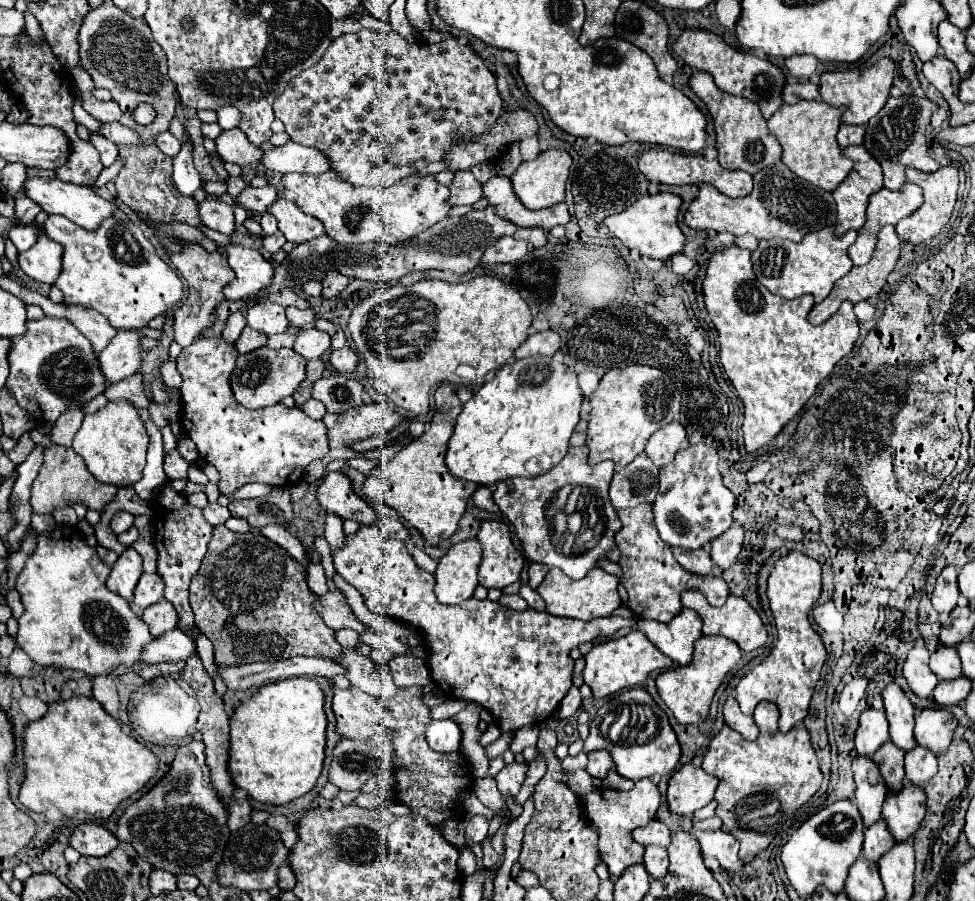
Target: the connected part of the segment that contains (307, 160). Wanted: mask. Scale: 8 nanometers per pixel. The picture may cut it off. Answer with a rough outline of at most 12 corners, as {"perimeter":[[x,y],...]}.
{"perimeter":[[297,142],[265,150],[261,164],[273,172],[321,174],[329,160]]}

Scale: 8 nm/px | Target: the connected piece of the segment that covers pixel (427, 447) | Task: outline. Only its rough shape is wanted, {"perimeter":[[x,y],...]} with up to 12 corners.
{"perimeter":[[435,390],[425,432],[361,486],[433,546],[477,488],[443,462],[461,402]]}

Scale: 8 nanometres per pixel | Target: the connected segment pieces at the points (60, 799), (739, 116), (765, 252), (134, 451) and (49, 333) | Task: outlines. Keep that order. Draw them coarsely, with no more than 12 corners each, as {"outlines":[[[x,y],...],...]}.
{"outlines":[[[95,698],[49,704],[23,732],[19,802],[79,824],[105,856],[107,820],[157,772]],[[707,72],[689,86],[713,118],[723,168],[755,174],[781,146],[755,102]],[[855,230],[761,240],[757,280],[793,300],[829,296],[853,268]],[[133,406],[87,414],[73,450],[103,484],[141,480],[149,434]],[[63,318],[11,338],[5,388],[55,422],[105,392],[91,342]]]}

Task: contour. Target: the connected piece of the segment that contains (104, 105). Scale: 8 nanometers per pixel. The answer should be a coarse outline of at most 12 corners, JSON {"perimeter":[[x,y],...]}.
{"perimeter":[[93,94],[83,96],[85,110],[99,122],[117,122],[117,102],[101,102]]}

